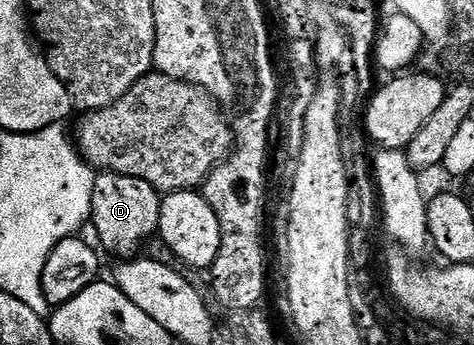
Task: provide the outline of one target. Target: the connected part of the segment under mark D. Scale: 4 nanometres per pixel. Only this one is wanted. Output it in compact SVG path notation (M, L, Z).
M104 172L99 175L96 179L96 200L94 203L94 226L96 222L96 230L100 233L100 238L113 250L116 254L128 254L124 256L132 256L137 253L136 249L143 244L147 238L152 238L156 234L156 229L159 231L162 226L162 194L161 191L157 190L156 187L152 186L146 180L141 178L135 178L134 176L126 176L125 174L114 174L111 172Z

